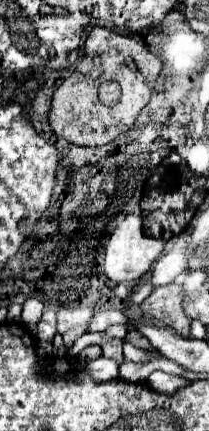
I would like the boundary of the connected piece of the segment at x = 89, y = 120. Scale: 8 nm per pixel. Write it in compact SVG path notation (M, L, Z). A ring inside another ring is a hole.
M94 27L76 71L62 81L52 97L52 131L68 143L82 147L100 147L114 141L132 127L138 113L148 105L160 69L162 61L136 39Z

